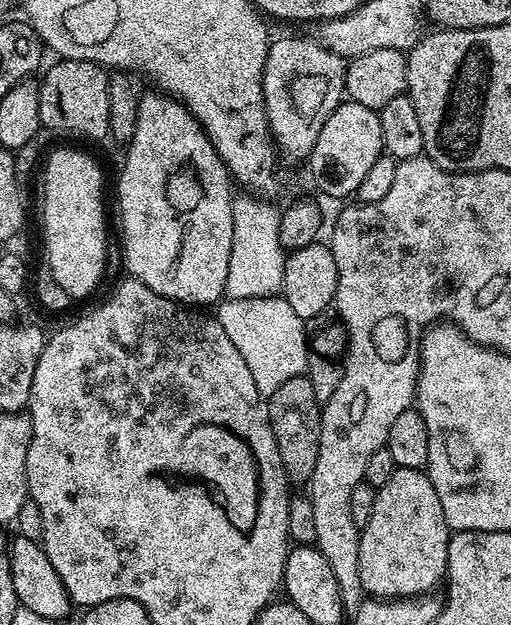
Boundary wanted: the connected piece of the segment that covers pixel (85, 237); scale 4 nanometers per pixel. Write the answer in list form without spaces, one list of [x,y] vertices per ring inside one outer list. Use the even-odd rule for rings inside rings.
[[[56,149],[48,157],[48,162],[44,165],[44,253],[48,256],[47,268],[51,269],[54,279],[58,279],[62,291],[74,299],[88,297],[96,289],[96,284],[100,281],[100,276],[104,273],[104,256],[108,253],[108,233],[104,230],[104,173],[100,170],[100,165],[88,153],[83,153],[80,149]]]

